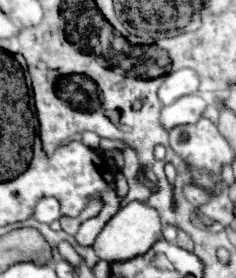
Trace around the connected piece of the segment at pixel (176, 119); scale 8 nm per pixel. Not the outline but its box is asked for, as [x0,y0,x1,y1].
[162,95,204,129]

